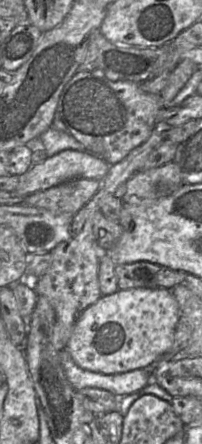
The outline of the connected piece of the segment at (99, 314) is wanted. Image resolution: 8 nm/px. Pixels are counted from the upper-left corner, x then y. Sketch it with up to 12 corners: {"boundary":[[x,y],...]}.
{"boundary":[[118,289],[79,315],[79,367],[150,369],[179,318],[168,289]]}

